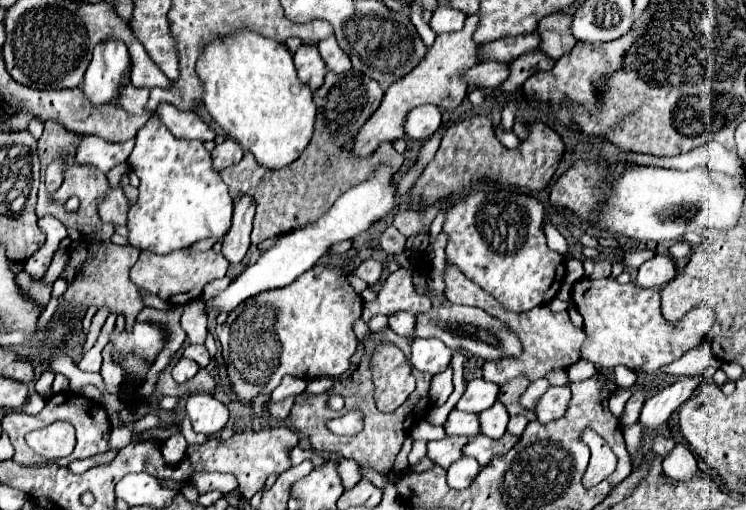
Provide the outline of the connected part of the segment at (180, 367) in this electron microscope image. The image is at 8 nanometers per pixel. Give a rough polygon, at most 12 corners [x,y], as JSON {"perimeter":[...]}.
{"perimeter":[[180,358],[174,372],[178,384],[190,380],[198,370],[196,362]]}

